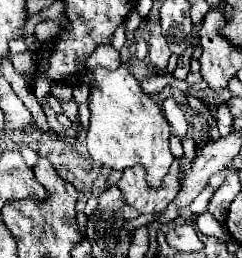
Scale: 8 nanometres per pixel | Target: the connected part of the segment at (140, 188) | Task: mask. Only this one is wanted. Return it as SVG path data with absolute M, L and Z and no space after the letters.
M174 162L162 186L156 190L148 190L148 184L144 182L144 170L140 170L138 166L134 166L132 170L126 170L116 186L122 190L126 204L134 206L140 214L160 214L180 190L178 162Z

